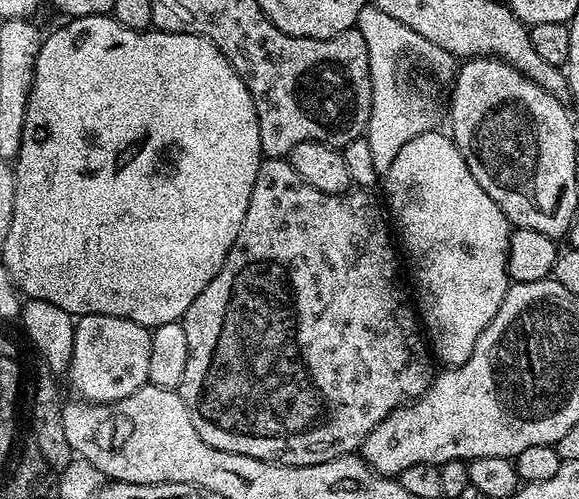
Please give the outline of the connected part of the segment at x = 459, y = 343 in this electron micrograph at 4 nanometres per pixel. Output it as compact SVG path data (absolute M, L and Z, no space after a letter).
M446 131L423 132L417 138L413 138L413 142L405 142L405 146L401 146L401 154L393 158L393 166L382 177L382 188L387 195L385 204L393 221L402 255L405 260L407 255L407 260L411 263L411 276L415 279L416 290L419 291L417 312L429 337L430 351L443 366L469 362L469 354L473 354L477 338L481 338L485 326L489 326L493 314L497 314L509 287L509 225L505 214L501 214L497 202L493 202L493 198L489 198L489 194L485 194L481 186L477 186L477 178L469 174L469 166L465 166L461 150L457 150L455 141Z

